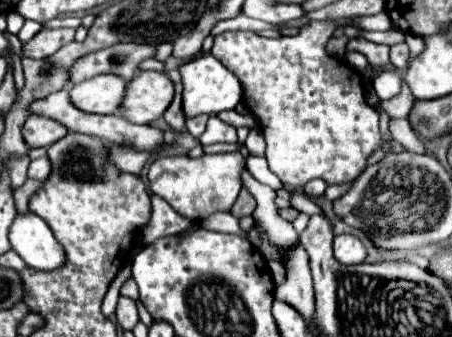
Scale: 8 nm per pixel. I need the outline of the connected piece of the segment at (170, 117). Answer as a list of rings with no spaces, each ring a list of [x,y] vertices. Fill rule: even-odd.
[[[176,82],[174,88],[176,88],[174,100],[172,100],[172,104],[168,106],[168,110],[164,112],[164,120],[166,120],[176,132],[184,132],[184,130],[186,130],[186,128],[184,128],[186,118],[184,118],[184,114],[182,114],[182,84]]]

